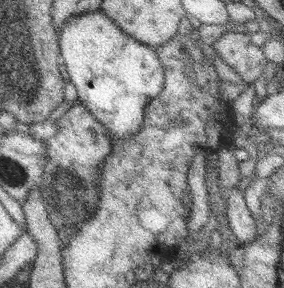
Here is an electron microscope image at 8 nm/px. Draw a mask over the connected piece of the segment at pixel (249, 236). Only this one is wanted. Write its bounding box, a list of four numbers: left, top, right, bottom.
[224,187,259,246]

